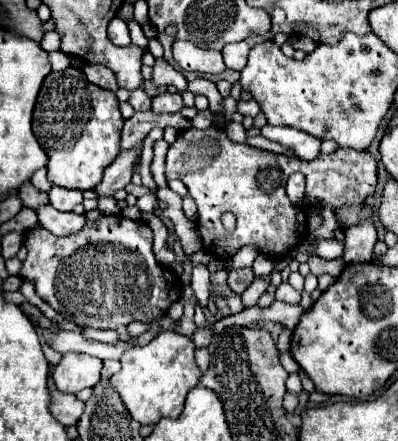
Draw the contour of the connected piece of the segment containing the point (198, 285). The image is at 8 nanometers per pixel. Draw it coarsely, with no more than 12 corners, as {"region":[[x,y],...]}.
{"region":[[206,265],[192,269],[192,289],[198,304],[210,297],[210,271]]}

